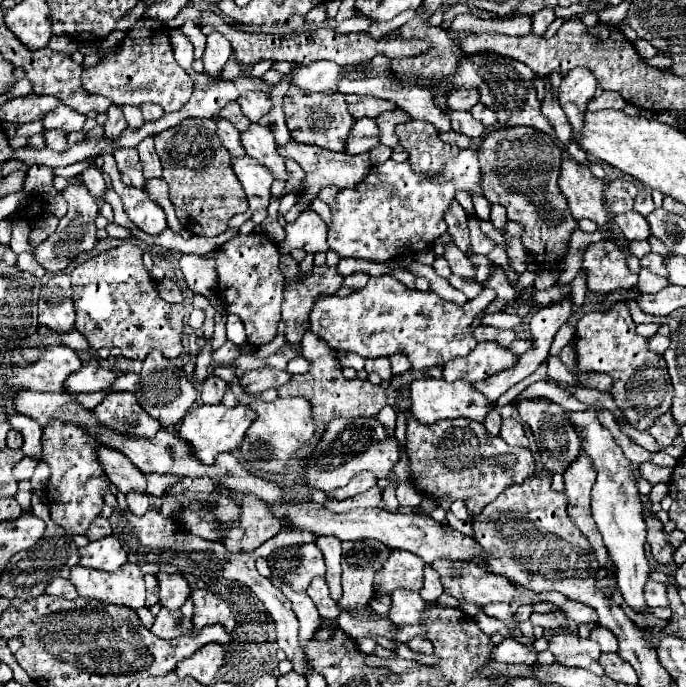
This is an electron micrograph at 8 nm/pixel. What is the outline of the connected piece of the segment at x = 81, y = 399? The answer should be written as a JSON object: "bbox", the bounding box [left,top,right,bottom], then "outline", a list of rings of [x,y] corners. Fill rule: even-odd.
{"bbox":[73,391,109,409],"outline":[[[105,391],[105,393],[83,393],[83,395],[73,395],[75,397],[75,401],[79,403],[79,405],[83,405],[85,409],[93,409],[93,407],[97,407],[97,403],[101,403],[101,399],[107,395],[109,391]]]}

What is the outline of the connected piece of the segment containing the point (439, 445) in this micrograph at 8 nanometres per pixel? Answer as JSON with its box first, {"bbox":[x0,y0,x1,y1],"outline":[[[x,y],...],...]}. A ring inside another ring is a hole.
{"bbox":[405,417,535,515],"outline":[[[409,417],[405,451],[411,461],[411,481],[419,493],[425,491],[431,497],[451,497],[451,501],[463,499],[471,515],[479,515],[487,503],[495,501],[497,495],[503,493],[505,487],[523,483],[535,469],[529,449],[507,445],[499,435],[487,433],[483,423],[473,423],[471,419],[445,419],[441,423],[433,423],[433,427],[427,427]]]}

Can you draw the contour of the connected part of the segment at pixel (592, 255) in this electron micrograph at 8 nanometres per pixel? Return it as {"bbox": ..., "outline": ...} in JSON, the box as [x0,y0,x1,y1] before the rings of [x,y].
{"bbox":[583,241,637,293],"outline":[[[613,241],[591,243],[585,251],[583,267],[589,271],[587,287],[597,293],[635,287],[637,275],[627,269],[625,253]]]}

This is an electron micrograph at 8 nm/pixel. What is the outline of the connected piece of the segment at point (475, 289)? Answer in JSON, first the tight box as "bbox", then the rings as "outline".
{"bbox":[449,275,483,299],"outline":[[[451,275],[451,277],[449,277],[449,283],[451,283],[455,289],[463,291],[463,293],[467,295],[467,299],[473,299],[473,297],[477,297],[477,295],[483,291],[483,285],[481,285],[479,281],[475,281],[475,279],[465,281],[465,279],[461,279],[459,275]]]}

